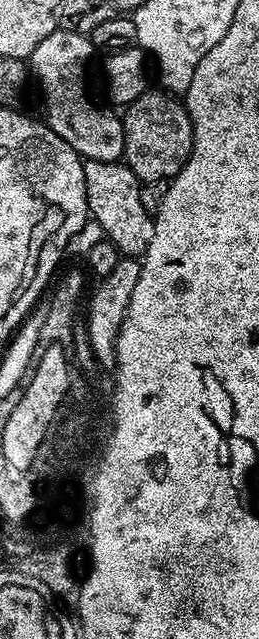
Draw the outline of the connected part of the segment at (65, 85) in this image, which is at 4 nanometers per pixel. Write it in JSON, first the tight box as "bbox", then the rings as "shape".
{"bbox":[29,27,123,161],"shape":[[[57,27],[31,52],[29,69],[34,76],[35,73],[39,76],[46,125],[86,160],[119,161],[123,157],[123,122],[110,113],[110,108],[102,109],[97,102],[91,101],[91,93],[87,90],[87,64],[96,53],[88,34]]]}

